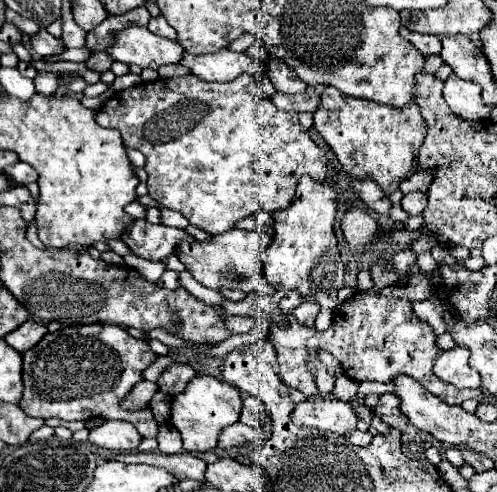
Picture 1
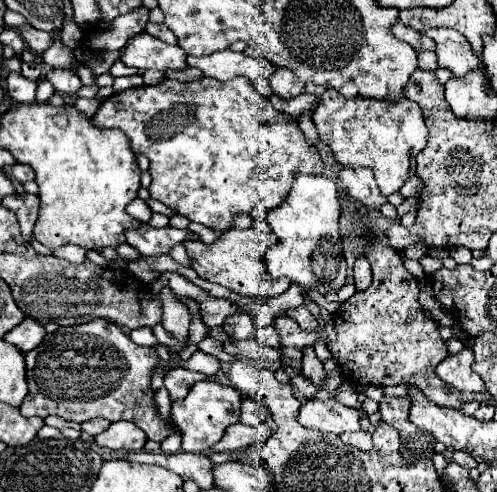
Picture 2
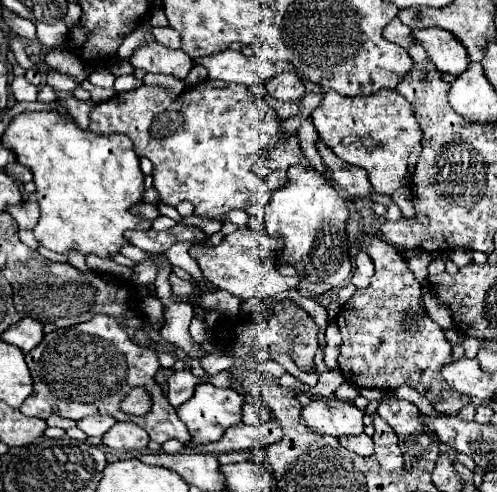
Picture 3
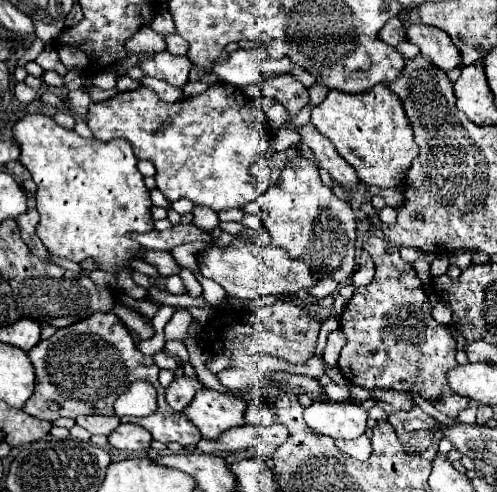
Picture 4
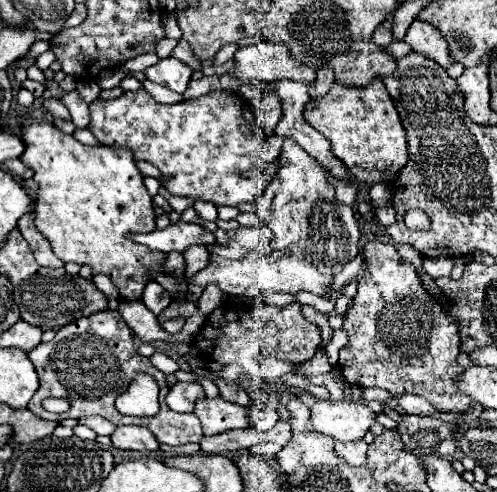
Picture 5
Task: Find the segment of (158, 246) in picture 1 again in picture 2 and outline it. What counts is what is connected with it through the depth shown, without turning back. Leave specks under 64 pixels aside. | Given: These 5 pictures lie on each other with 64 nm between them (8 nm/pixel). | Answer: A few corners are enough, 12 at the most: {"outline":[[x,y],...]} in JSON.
{"outline":[[150,224],[124,232],[140,256],[168,254],[178,242],[198,240],[190,230]]}

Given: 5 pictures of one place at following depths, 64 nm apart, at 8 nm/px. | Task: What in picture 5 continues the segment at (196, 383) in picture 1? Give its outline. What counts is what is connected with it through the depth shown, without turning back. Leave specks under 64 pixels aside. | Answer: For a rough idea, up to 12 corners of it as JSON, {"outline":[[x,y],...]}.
{"outline":[[224,398],[196,402],[204,436],[248,428],[246,408]]}

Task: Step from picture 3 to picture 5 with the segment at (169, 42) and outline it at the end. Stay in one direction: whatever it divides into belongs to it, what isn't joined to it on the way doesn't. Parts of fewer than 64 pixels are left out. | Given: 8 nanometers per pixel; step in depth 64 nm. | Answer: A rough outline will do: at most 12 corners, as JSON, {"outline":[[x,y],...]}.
{"outline":[[180,40],[172,56],[200,70],[200,60],[192,56],[190,44]]}

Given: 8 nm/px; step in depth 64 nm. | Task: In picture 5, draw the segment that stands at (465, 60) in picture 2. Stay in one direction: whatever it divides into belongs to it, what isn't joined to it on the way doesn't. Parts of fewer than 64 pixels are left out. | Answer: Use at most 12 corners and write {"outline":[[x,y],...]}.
{"outline":[[416,18],[404,42],[412,50],[452,66],[440,30]]}

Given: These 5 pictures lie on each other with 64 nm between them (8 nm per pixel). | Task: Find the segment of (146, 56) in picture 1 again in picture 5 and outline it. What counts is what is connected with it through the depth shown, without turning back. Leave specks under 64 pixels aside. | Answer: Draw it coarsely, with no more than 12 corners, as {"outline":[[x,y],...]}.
{"outline":[[170,56],[146,70],[174,92],[188,88],[192,70]]}

